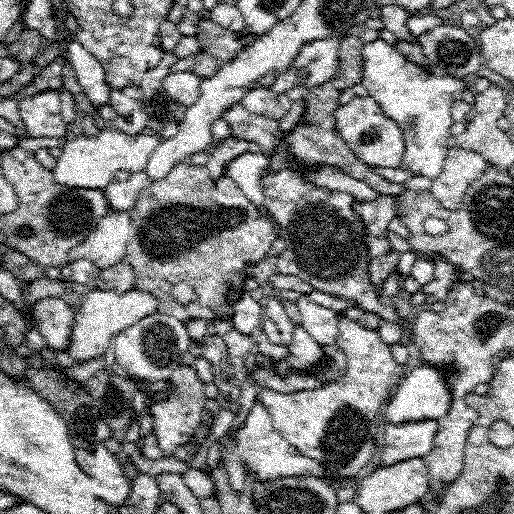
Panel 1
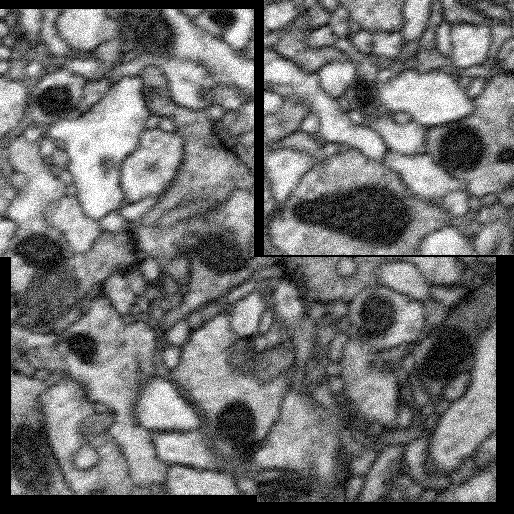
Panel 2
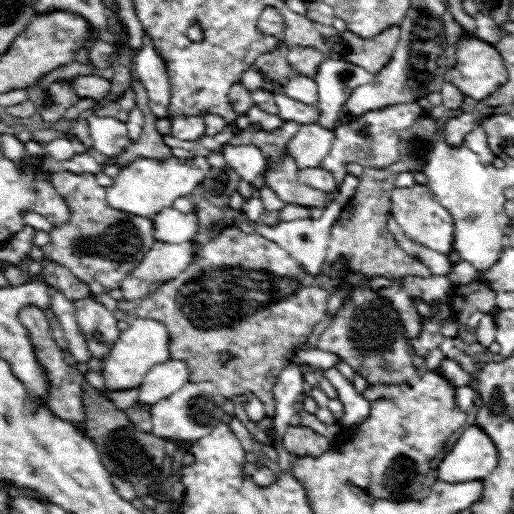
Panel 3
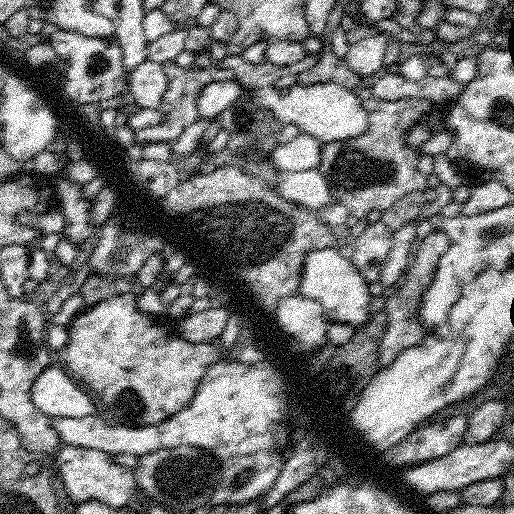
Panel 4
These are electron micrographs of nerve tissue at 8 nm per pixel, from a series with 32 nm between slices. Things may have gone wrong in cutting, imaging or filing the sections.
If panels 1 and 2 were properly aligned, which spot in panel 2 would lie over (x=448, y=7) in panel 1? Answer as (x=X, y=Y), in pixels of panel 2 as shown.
(x=51, y=54)

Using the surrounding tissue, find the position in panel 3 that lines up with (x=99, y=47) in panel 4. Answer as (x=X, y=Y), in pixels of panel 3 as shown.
(x=363, y=114)

